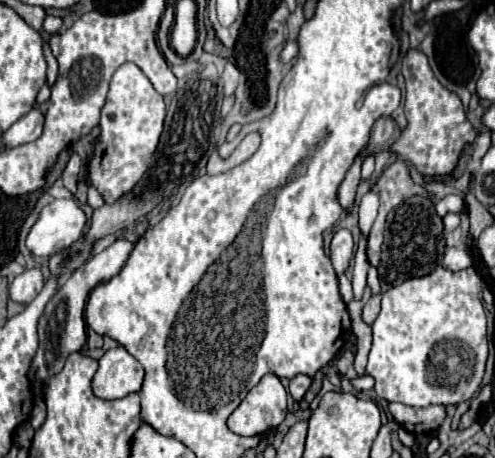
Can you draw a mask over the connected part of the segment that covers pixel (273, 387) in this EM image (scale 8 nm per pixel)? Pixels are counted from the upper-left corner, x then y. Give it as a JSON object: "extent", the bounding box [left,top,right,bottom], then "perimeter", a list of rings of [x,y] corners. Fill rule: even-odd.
{"extent":[228,373,288,435],"perimeter":[[[268,373],[248,391],[244,401],[228,419],[230,431],[238,435],[258,435],[278,427],[286,417],[288,393],[274,373]]]}

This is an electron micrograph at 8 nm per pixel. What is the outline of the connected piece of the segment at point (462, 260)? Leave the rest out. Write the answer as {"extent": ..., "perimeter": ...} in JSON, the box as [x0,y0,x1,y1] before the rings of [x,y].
{"extent":[442,247,472,271],"perimeter":[[[448,247],[446,253],[444,253],[444,261],[442,265],[450,271],[460,271],[460,269],[466,269],[472,265],[472,259],[468,255],[466,249],[460,249],[460,247]]]}

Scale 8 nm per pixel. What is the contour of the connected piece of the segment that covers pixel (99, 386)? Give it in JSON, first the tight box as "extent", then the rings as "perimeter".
{"extent":[92,347,144,399],"perimeter":[[[124,347],[108,349],[98,363],[98,371],[92,379],[96,397],[120,399],[128,393],[140,391],[144,369]]]}

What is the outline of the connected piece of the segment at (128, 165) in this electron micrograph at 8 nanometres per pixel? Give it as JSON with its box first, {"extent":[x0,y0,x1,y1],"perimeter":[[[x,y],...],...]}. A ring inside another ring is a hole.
{"extent":[88,63,164,203],"perimeter":[[[134,63],[122,65],[110,81],[108,99],[100,117],[102,133],[94,147],[94,157],[88,163],[88,179],[102,193],[106,203],[116,203],[130,193],[148,171],[162,135],[164,115],[164,99],[154,91],[148,77]]]}

